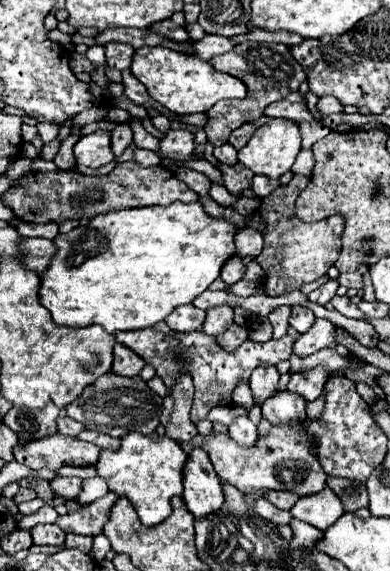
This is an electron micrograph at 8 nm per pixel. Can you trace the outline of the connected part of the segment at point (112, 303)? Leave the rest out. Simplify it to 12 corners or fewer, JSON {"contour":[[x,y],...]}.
{"contour":[[200,202],[54,240],[40,302],[110,334],[192,304],[238,254]]}

